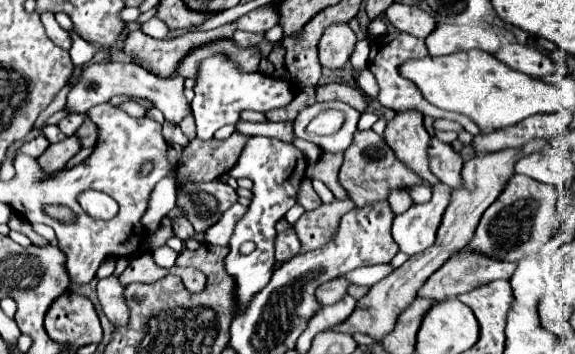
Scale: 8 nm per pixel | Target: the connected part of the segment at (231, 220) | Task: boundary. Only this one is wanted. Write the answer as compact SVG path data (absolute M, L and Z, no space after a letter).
M235 203L231 209L227 209L227 213L215 223L211 225L211 245L228 246L228 241L233 233L234 227L245 215L245 207L241 203Z

